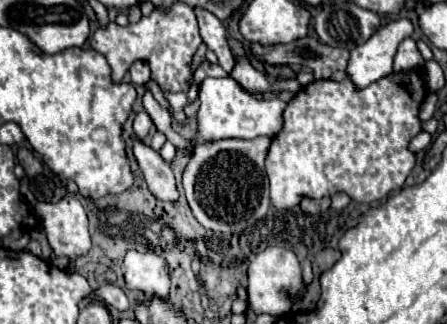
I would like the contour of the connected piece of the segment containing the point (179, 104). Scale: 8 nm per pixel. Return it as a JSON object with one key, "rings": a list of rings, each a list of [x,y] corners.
{"rings":[[[163,92],[165,97],[168,97],[168,101],[170,101],[170,107],[172,107],[172,113],[174,113],[174,117],[176,117],[176,121],[180,123],[180,125],[184,125],[186,123],[186,115],[184,115],[184,105],[186,105],[186,93],[166,93]]]}

